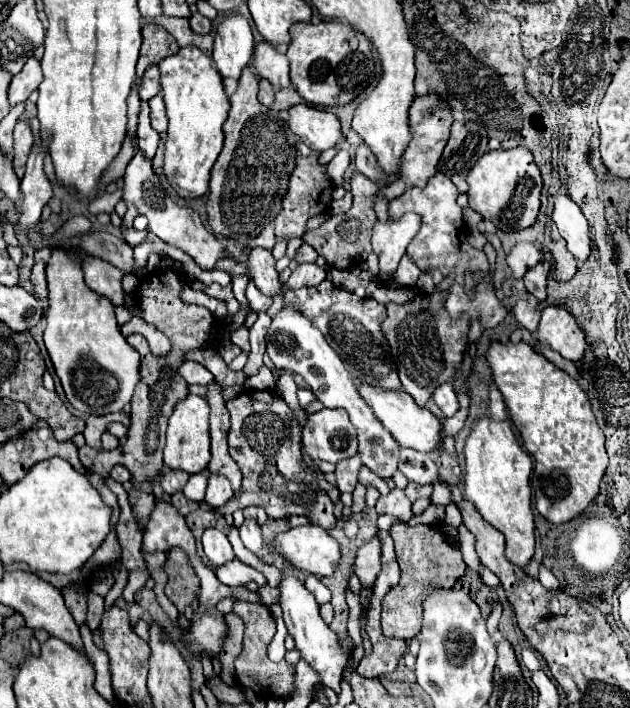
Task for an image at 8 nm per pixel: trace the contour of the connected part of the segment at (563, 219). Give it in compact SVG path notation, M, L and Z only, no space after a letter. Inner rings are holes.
M555 196L553 222L559 228L559 234L565 238L575 260L585 262L591 254L591 238L587 218L583 216L581 208L569 196Z

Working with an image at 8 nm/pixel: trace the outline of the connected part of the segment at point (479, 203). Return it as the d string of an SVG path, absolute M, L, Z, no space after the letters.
M527 148L491 150L477 160L467 176L469 206L485 220L491 220L499 230L513 232L525 230L535 224L541 208L541 172L533 162L533 154Z

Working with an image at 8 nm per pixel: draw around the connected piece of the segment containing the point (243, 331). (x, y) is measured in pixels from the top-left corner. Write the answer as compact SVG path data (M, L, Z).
M245 326L231 332L231 342L237 344L243 352L249 352L249 330Z

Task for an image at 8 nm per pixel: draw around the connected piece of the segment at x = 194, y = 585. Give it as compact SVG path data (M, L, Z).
M181 548L171 550L169 560L165 564L165 572L169 576L165 594L177 606L177 610L183 612L185 606L189 606L195 600L195 592L199 588L199 578L195 574L195 570L191 568L187 554Z

